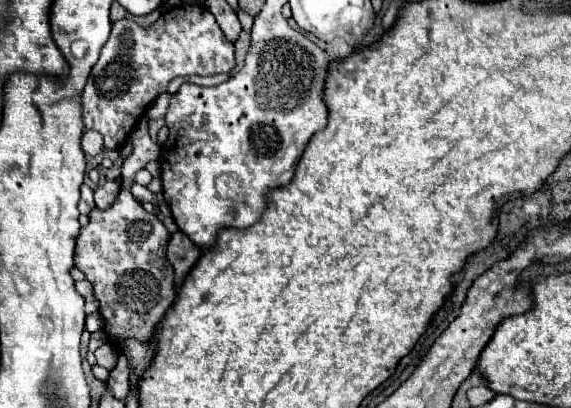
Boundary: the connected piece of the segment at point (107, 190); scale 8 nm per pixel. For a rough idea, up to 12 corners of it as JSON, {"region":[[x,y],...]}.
{"region":[[114,181],[94,191],[96,207],[106,209],[116,199],[120,187]]}

